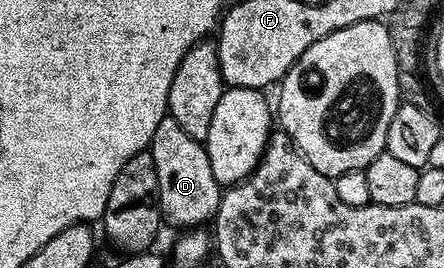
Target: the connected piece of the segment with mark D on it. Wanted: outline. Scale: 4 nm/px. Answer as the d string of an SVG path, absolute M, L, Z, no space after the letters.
M167 115L160 126L156 126L148 150L156 162L156 178L160 178L158 206L165 223L175 224L178 230L209 225L220 206L224 188L216 182L216 174L212 174L212 162L208 162L205 143L184 134L180 122Z

